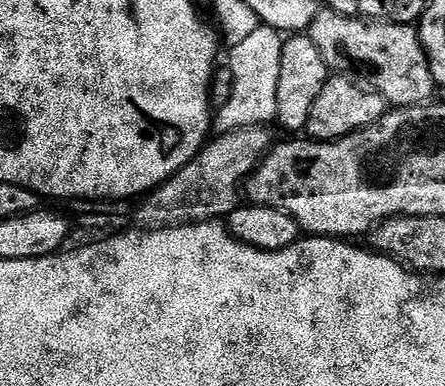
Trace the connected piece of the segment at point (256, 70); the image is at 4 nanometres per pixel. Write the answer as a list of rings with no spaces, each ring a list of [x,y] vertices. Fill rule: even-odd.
[[[260,23],[246,40],[229,49],[231,94],[227,101],[218,106],[214,114],[213,129],[216,134],[232,133],[238,129],[248,129],[258,125],[267,127],[275,121],[277,78],[281,76],[281,47],[284,40],[284,34]]]

